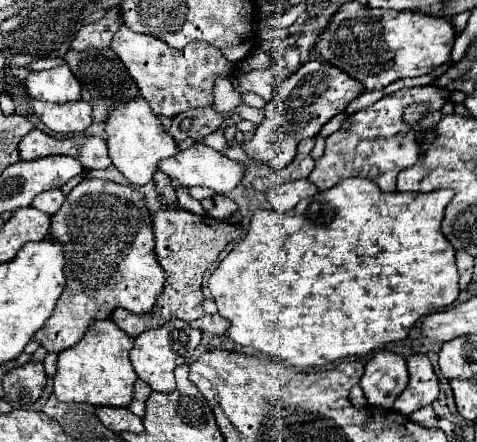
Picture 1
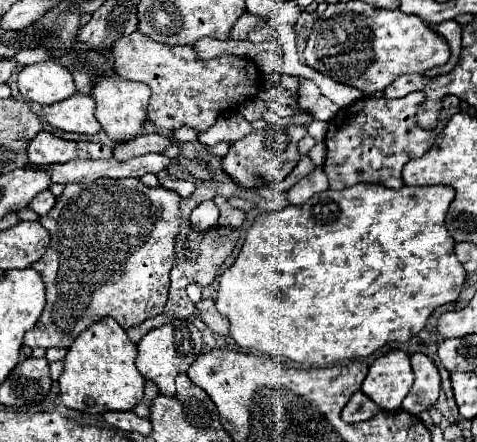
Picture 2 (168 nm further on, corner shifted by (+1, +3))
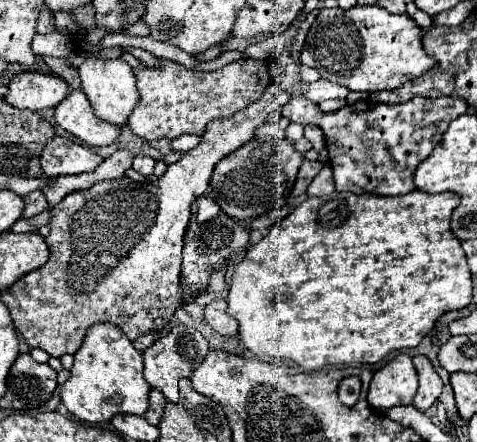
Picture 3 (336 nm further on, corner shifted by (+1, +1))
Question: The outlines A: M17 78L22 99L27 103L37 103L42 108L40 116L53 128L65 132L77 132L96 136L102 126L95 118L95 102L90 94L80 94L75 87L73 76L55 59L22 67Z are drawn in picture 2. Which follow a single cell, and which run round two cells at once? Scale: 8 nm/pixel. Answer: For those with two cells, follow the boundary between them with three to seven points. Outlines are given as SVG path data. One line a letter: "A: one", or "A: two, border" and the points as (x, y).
A: two, border (76, 92), (63, 100), (41, 107)

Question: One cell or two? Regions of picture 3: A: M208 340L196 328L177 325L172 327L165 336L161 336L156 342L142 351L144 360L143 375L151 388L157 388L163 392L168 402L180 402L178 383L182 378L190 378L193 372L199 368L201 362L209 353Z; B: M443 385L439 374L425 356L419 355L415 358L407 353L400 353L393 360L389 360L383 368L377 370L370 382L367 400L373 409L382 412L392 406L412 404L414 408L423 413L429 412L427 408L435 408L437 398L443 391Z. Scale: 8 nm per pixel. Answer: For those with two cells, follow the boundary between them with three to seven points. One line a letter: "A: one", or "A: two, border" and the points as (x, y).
A: one
B: two, border (412, 358), (412, 364), (417, 377), (417, 388), (412, 397), (412, 403)

